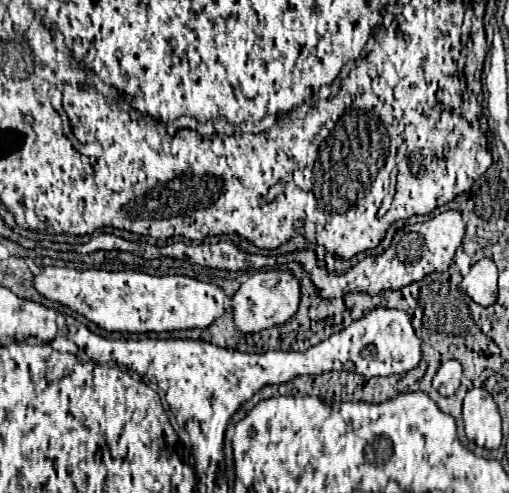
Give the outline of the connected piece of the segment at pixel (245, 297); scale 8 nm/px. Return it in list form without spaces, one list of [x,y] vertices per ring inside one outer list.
[[[257,271],[245,283],[241,283],[239,291],[233,295],[233,311],[235,311],[235,325],[243,333],[263,331],[267,327],[281,325],[289,321],[301,301],[301,285],[299,279],[285,271]]]

